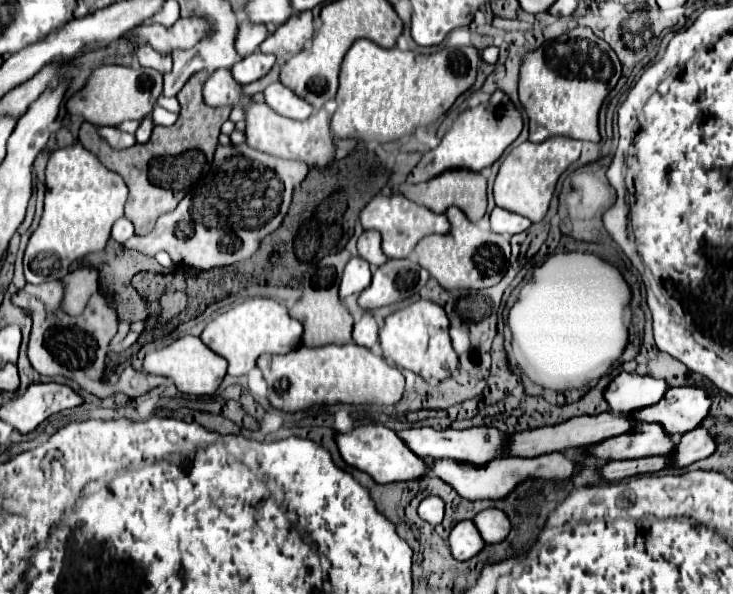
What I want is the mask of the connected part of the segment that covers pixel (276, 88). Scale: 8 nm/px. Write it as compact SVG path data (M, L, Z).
M273 83L265 89L265 103L275 109L279 115L291 117L291 119L307 119L315 109L297 97L291 89L287 89L283 83Z

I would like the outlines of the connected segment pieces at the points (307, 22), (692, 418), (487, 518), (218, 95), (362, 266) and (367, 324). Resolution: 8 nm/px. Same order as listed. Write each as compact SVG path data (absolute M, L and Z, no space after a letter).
M301 11L295 13L287 23L279 25L273 35L269 35L261 43L263 53L277 53L277 51L287 51L287 53L299 53L313 37L313 15L311 11Z
M675 387L667 389L659 403L641 407L629 417L641 423L659 423L667 435L683 435L707 417L709 407L711 399L703 389Z
M485 509L485 511L477 513L473 521L475 521L479 533L483 535L485 543L499 543L511 531L509 517L501 509Z
M219 69L209 75L209 79L203 85L203 99L207 105L231 105L231 107L243 107L247 99L243 97L243 87L233 79L231 71Z
M351 257L351 261L347 263L347 267L343 271L339 297L345 299L347 295L359 295L369 283L371 283L369 263L361 257Z
M365 313L355 325L353 325L353 341L361 347L373 347L377 343L379 325L371 313Z

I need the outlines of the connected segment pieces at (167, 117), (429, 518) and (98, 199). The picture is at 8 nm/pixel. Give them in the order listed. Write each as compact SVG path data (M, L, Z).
M155 107L153 109L153 113L151 113L151 119L153 119L153 123L155 125L165 125L165 127L169 127L169 125L173 125L175 121L177 121L177 115L175 113L169 113L169 111L163 111L163 107Z
M427 497L419 505L419 517L425 519L427 523L431 523L431 525L439 525L443 521L443 509L445 509L443 499Z
M81 143L53 151L49 155L45 175L47 193L43 217L39 227L31 233L23 257L25 279L35 285L59 281L69 273L69 265L75 259L103 251L113 223L123 217L123 207L127 201L125 181L117 173L111 173Z

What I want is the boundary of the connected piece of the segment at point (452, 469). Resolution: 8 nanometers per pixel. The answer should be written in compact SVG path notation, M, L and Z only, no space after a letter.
M545 453L539 457L513 457L513 455L503 455L499 459L493 459L491 463L473 467L471 463L461 463L453 459L431 459L431 473L441 477L445 483L449 483L463 499L469 501L479 501L479 499L503 499L507 497L519 483L525 479L545 479L545 481L565 481L575 475L575 471L581 467L575 459L565 457L563 453Z

